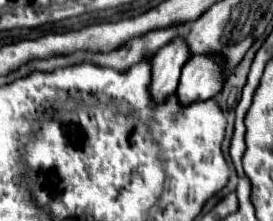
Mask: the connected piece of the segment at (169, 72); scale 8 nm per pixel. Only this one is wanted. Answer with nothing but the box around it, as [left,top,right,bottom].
[150,39,188,105]

